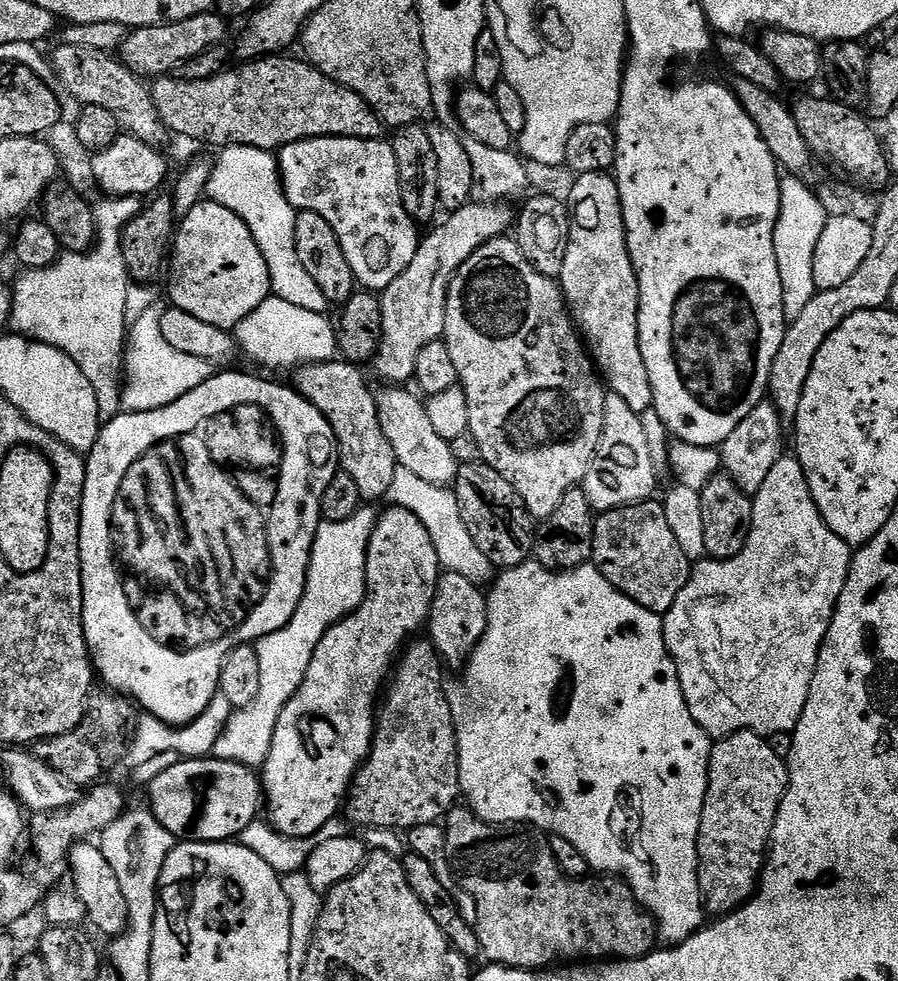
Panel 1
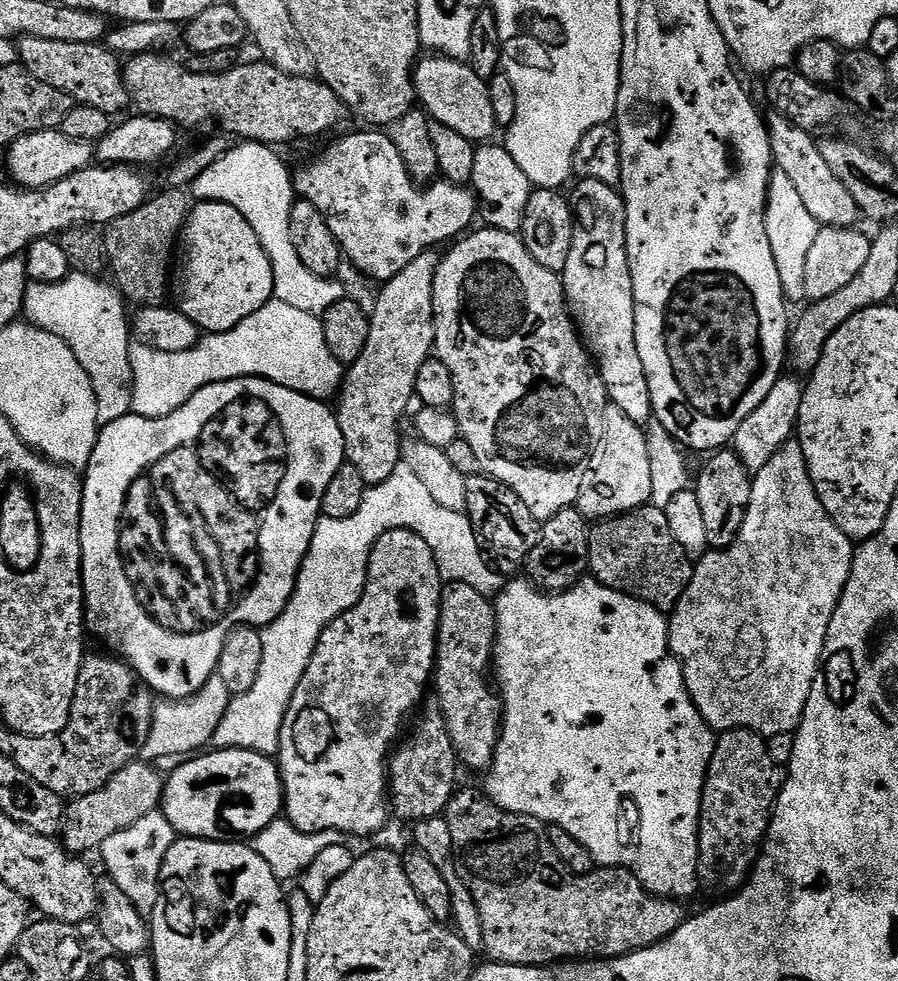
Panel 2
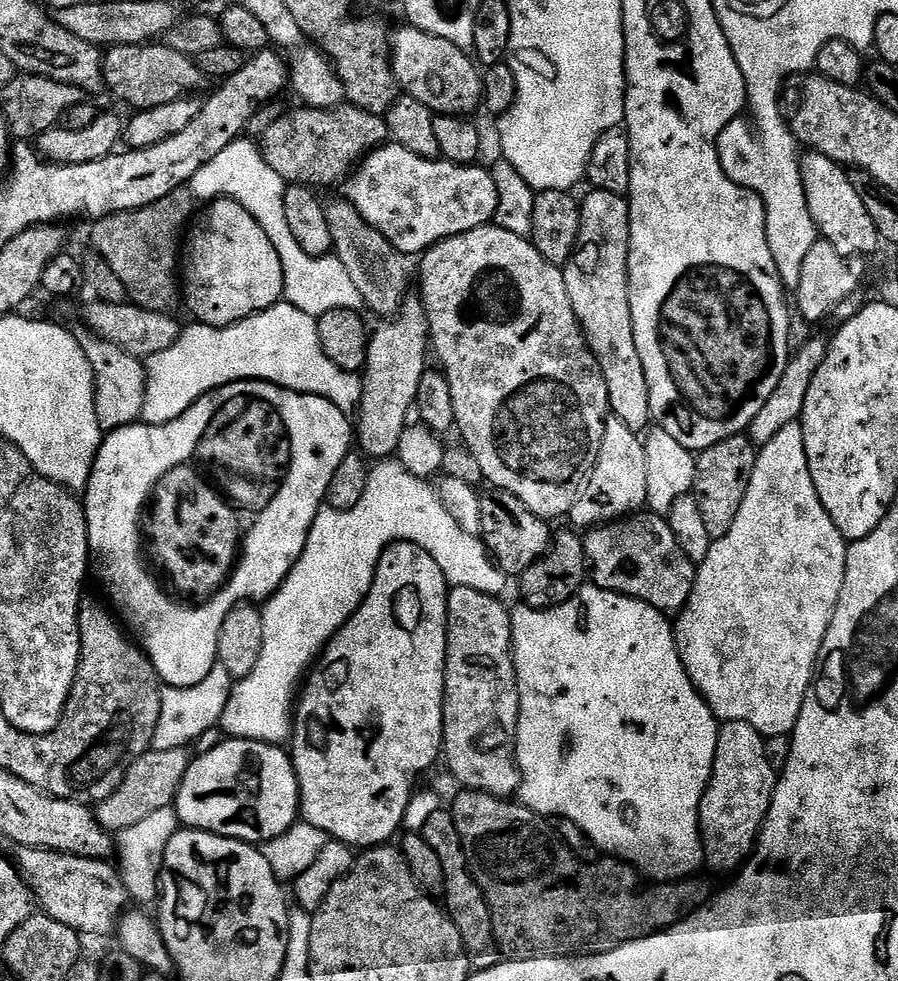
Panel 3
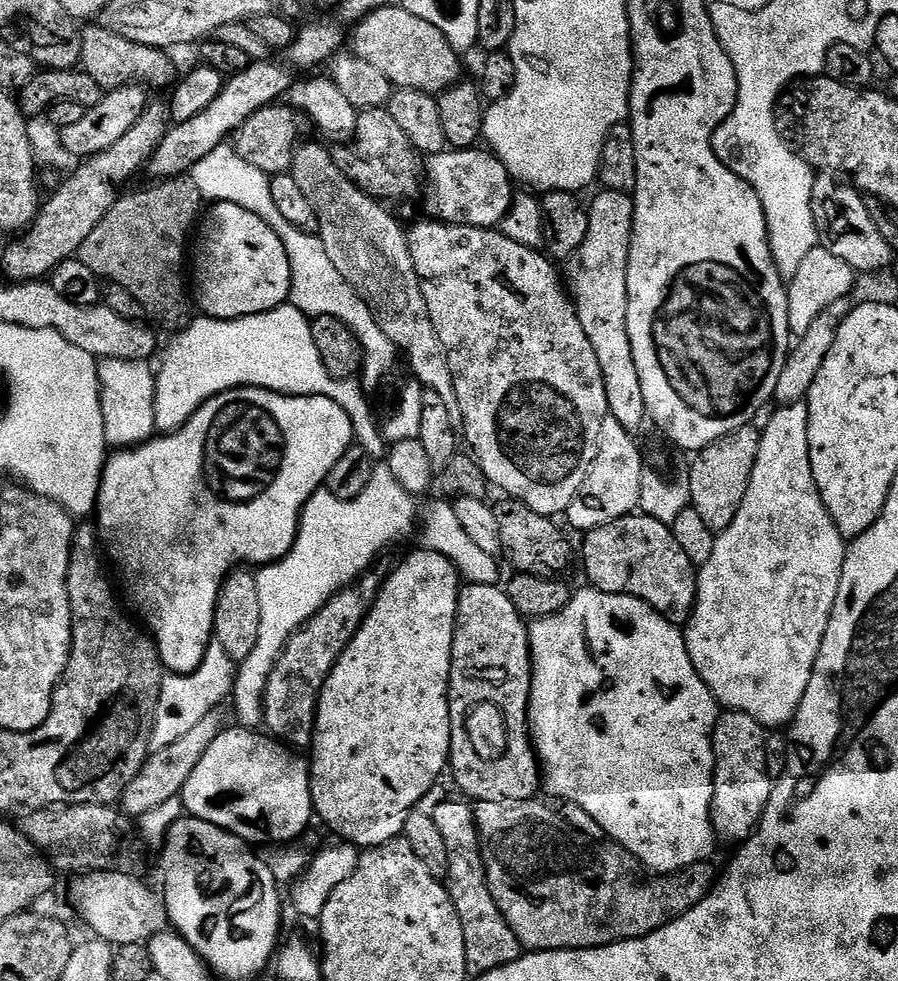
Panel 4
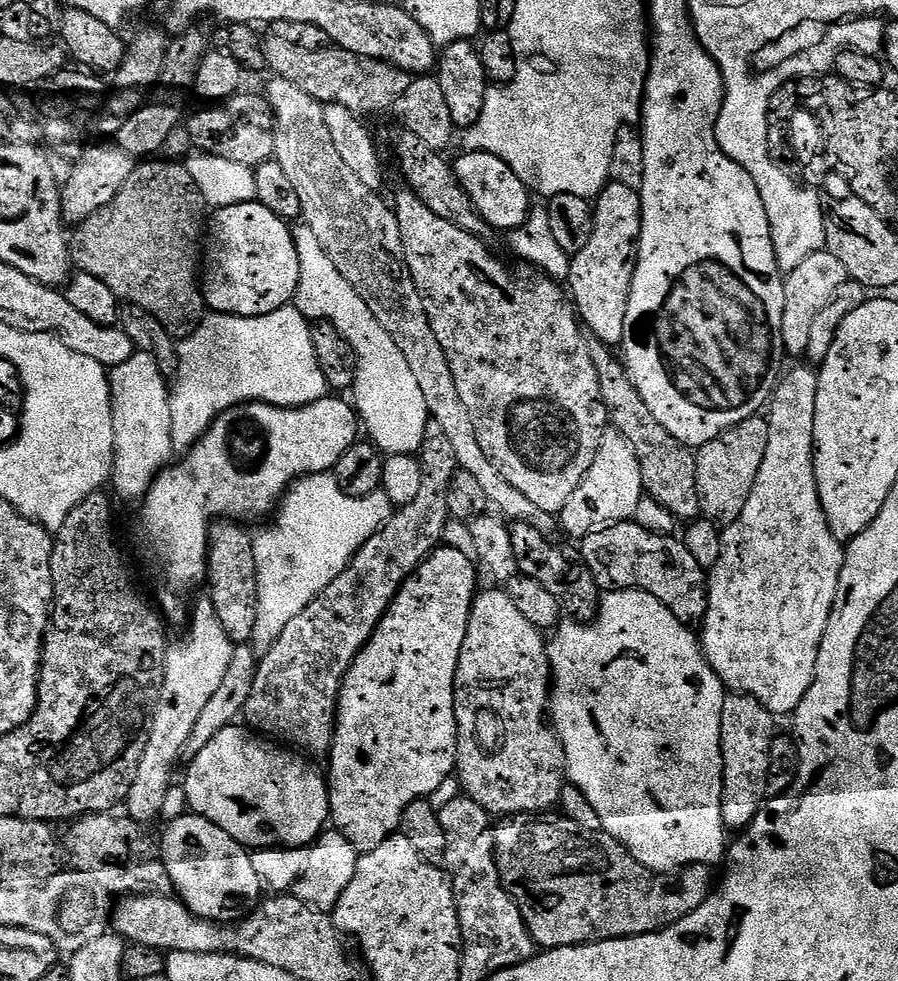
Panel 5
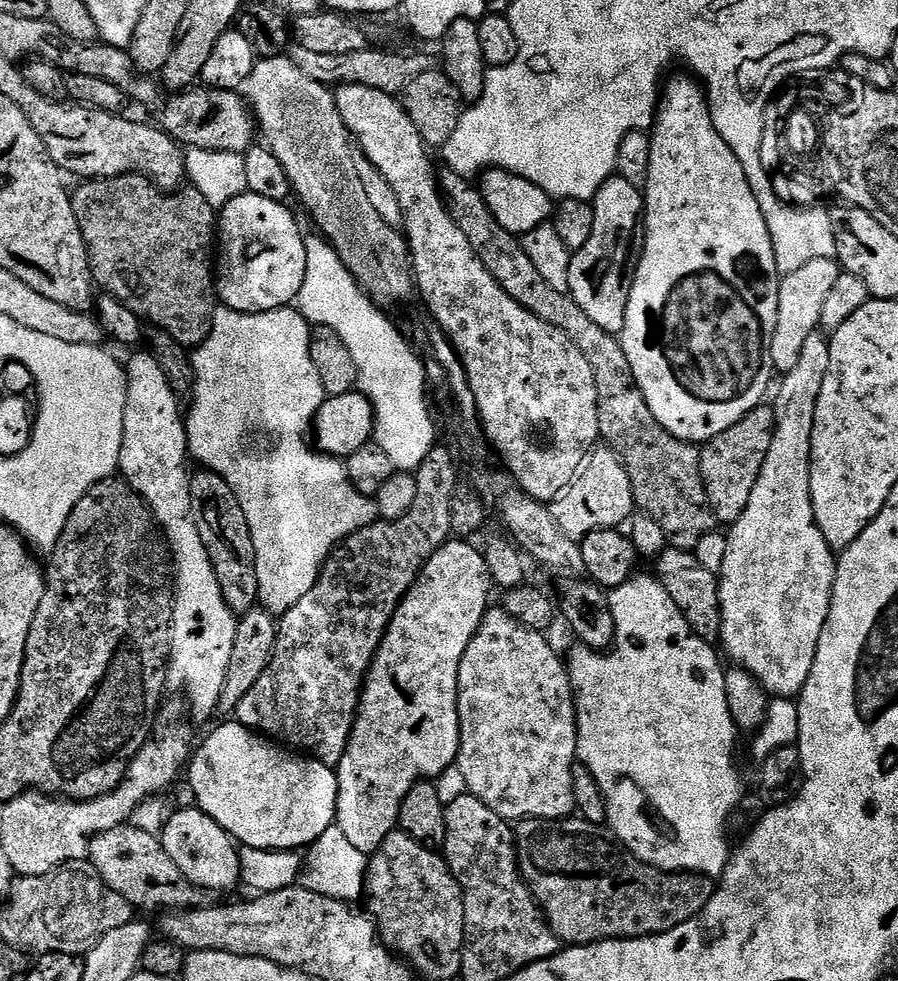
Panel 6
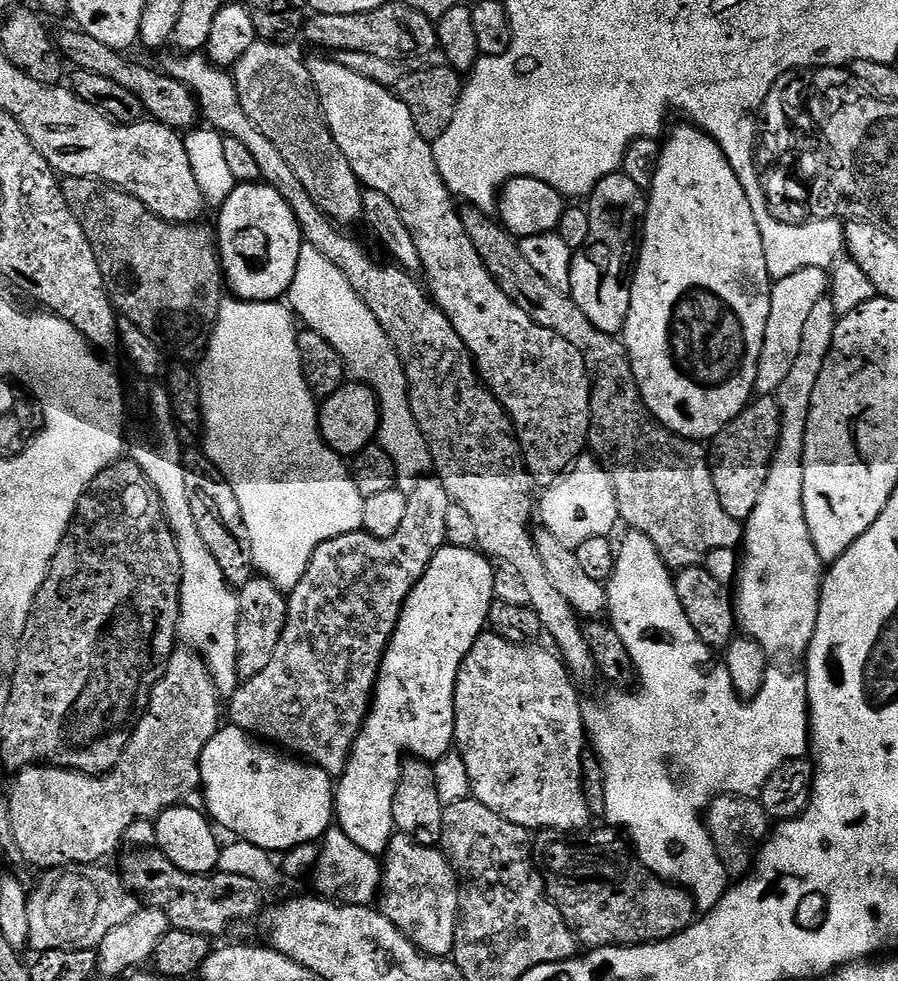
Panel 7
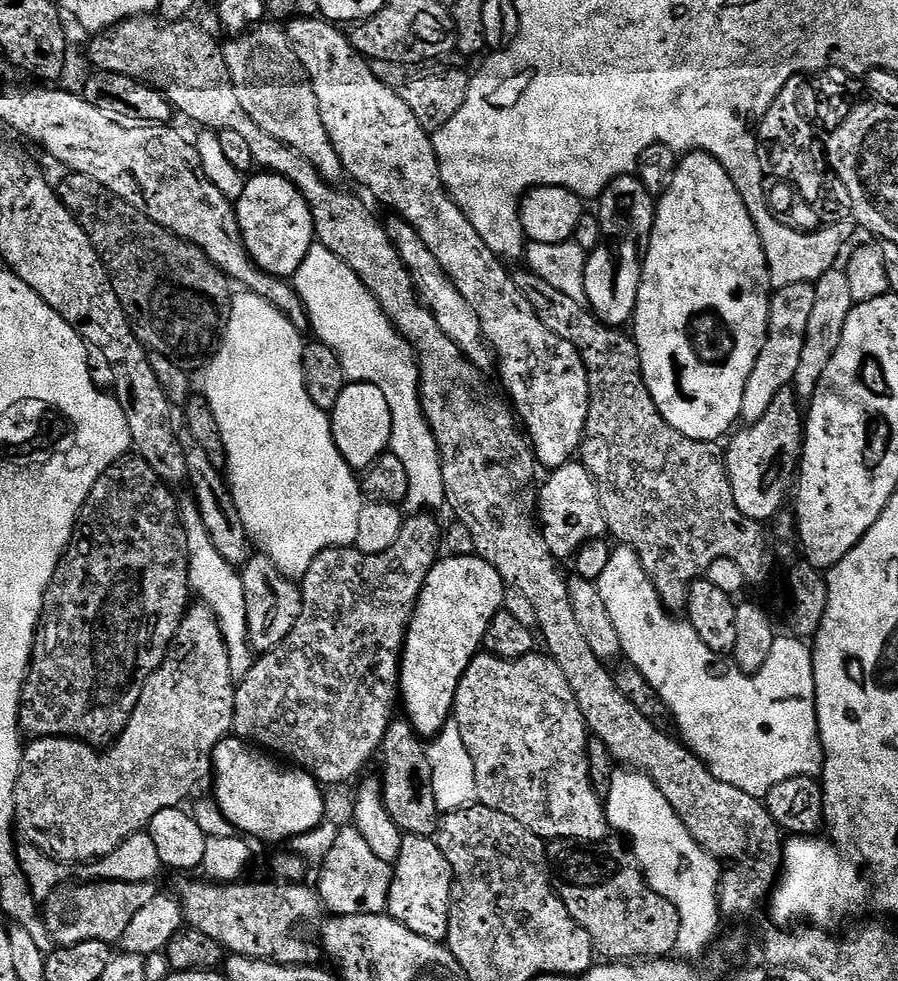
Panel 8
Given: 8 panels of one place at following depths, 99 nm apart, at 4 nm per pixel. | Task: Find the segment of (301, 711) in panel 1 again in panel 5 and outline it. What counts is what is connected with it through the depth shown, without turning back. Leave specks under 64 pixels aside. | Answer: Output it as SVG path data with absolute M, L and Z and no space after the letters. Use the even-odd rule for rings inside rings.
M441 546L435 552L430 553L418 566L414 575L398 590L394 602L386 610L382 622L374 630L372 637L366 642L366 646L354 658L348 673L344 675L344 681L340 687L340 697L336 703L336 729L332 738L332 750L326 757L328 772L326 771L326 783L328 786L328 811L331 823L335 831L340 832L363 854L382 846L386 838L390 838L399 829L400 819L410 806L410 802L431 798L434 790L442 786L455 773L456 770L456 715L454 714L454 682L458 670L458 654L462 650L462 641L466 639L466 626L470 622L470 610L472 599L476 596L477 565L462 554L459 550L447 546Z

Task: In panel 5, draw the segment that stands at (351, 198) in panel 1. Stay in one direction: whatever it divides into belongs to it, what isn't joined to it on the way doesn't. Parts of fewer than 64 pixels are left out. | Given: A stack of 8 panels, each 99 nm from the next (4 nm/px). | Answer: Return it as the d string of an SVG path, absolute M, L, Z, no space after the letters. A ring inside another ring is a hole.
M467 150L461 153L461 156L454 160L456 178L462 190L466 190L466 194L470 196L474 210L478 210L480 217L497 233L507 234L513 228L522 226L522 222L526 222L534 207L534 201L531 200L533 197L522 178L518 178L518 174L514 174L514 170L510 170L510 166L494 154Z

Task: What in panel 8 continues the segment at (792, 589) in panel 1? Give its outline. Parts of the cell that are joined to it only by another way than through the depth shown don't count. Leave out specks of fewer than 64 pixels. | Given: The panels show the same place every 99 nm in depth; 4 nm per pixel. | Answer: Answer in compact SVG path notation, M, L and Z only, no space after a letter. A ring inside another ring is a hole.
M832 268L815 283L814 310L810 313L810 322L806 326L806 342L802 350L802 359L798 362L798 374L794 381L794 391L801 398L810 398L822 378L822 370L826 370L830 358L834 358L834 350L838 350L838 342L842 342L842 330L846 326L846 318L854 306L850 294L850 282L846 279L844 268Z

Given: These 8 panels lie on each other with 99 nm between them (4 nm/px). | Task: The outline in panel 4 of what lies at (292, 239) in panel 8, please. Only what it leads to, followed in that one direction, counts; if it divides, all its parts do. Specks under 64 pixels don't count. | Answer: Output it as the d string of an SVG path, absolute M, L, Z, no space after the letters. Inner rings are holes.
M216 202L209 208L212 209L209 212L207 209L199 225L198 235L194 240L194 255L190 260L191 271L192 268L196 271L194 300L198 308L200 303L200 308L204 311L201 313L214 320L241 320L247 316L257 316L281 308L283 304L289 303L292 294L292 271L286 246L282 246L282 238L278 238L278 234L274 234L272 227L262 222L258 214L250 214L250 210L234 202Z

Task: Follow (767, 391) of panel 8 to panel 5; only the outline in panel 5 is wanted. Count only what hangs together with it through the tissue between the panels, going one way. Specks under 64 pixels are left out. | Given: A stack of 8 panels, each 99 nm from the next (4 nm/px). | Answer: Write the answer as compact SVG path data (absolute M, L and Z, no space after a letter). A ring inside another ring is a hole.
M826 250L810 254L806 262L784 277L784 305L782 306L782 342L789 357L803 357L810 346L810 330L814 318L826 310L826 306L838 294L838 289L850 279L846 266Z

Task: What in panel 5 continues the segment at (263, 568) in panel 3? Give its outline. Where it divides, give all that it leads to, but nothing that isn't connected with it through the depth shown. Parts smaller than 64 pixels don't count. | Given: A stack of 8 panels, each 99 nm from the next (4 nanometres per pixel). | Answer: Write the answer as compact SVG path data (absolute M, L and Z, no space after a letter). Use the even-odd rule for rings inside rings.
M329 394L323 400L314 402L313 404L304 404L301 408L276 408L273 404L241 404L234 408L229 408L226 415L218 416L211 428L200 437L193 448L189 448L186 455L183 457L184 464L173 463L171 466L164 469L152 485L148 487L147 494L144 495L140 508L140 532L144 535L144 540L148 543L150 551L156 555L156 560L160 563L160 576L164 579L164 593L160 596L159 607L162 609L163 615L169 621L172 620L176 624L183 625L187 619L188 612L186 604L184 608L184 595L191 590L195 584L203 585L209 573L208 567L208 552L209 552L209 529L210 521L208 522L208 507L216 508L220 504L220 492L224 495L224 512L229 521L245 522L244 520L260 520L263 516L271 517L274 509L277 507L278 501L283 497L284 493L292 487L296 481L303 479L306 476L311 476L312 473L331 473L336 467L338 458L342 458L342 454L346 454L346 450L350 450L352 444L357 443L356 428L358 432L358 417L355 407L347 399L337 398L335 395Z

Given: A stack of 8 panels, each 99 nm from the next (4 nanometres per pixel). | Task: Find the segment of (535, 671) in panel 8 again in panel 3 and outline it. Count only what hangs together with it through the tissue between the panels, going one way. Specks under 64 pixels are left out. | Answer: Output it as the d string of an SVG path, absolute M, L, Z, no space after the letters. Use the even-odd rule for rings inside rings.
M453 587L448 593L448 649L446 650L446 674L444 675L444 747L442 749L442 756L445 761L448 759L448 768L452 771L453 778L460 783L460 786L473 792L485 792L491 796L512 798L520 790L520 767L516 765L516 727L518 726L518 718L520 717L520 690L516 681L516 667L514 666L514 658L512 657L512 614L507 607L504 609L502 601L504 600L491 596L490 594L479 593L478 590L468 588Z

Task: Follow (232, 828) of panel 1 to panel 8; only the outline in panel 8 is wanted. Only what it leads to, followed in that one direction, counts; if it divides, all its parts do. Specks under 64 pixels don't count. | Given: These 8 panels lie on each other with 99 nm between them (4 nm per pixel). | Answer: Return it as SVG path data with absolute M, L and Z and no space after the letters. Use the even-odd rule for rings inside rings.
M223 740L212 755L212 772L216 776L216 804L221 814L236 827L233 829L237 833L253 841L290 842L321 825L325 789L316 777L303 768L287 763L275 764L271 759L275 760L267 751L253 746L247 740Z

